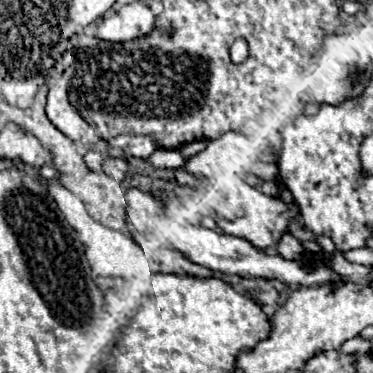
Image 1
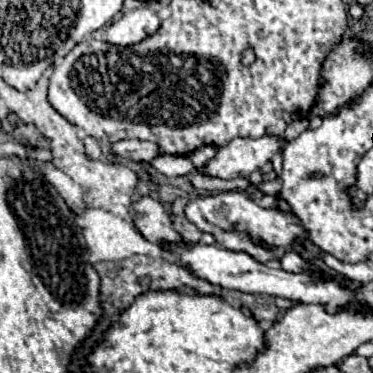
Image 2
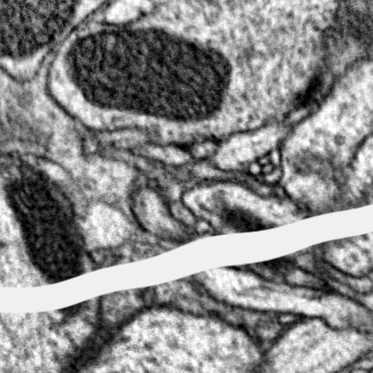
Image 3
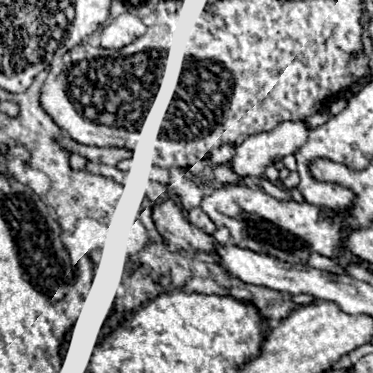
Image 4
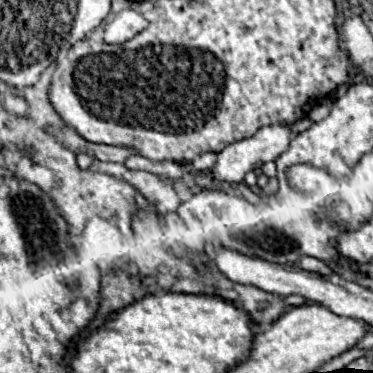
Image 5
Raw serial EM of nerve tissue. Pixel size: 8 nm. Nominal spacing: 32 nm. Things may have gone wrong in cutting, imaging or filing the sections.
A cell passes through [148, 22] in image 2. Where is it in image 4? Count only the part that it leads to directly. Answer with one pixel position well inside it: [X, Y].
[126, 28]

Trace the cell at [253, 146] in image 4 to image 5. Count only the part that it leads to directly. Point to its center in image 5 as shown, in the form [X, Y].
[247, 155]

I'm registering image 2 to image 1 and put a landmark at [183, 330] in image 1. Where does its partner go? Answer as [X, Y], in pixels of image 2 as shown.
[183, 345]

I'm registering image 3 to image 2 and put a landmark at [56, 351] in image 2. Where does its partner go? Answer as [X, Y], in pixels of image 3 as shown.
[58, 363]

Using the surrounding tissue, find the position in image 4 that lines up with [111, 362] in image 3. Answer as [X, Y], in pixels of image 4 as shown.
[129, 348]

